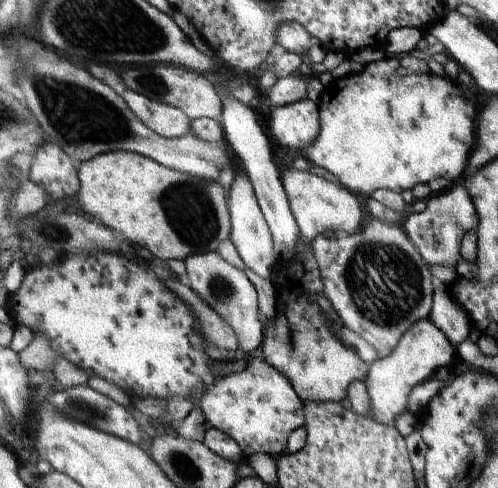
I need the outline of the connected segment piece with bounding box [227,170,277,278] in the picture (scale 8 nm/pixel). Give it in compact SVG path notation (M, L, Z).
M235 170L234 173L233 182L227 196L227 205L231 218L230 242L233 242L234 248L246 267L252 269L262 278L270 278L277 259L273 236L258 204L248 173Z

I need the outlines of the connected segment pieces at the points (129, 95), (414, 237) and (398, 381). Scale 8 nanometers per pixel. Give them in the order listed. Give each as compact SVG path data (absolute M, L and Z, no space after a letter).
M126 87L120 95L136 118L160 137L183 137L191 130L191 120L176 107L165 105Z
M457 183L454 188L433 194L425 201L427 207L421 213L412 213L404 222L404 230L429 266L455 266L461 257L461 238L465 232L476 229L478 215L465 183Z
M428 318L416 321L403 335L397 347L387 356L369 365L364 381L370 399L367 417L381 425L394 426L396 418L407 410L412 389L428 380L440 366L453 368L455 346L432 324Z

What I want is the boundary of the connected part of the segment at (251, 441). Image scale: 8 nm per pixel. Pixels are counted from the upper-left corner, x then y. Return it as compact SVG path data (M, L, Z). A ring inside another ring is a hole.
M252 357L243 371L224 377L218 375L197 404L215 429L230 435L240 445L246 458L254 453L266 453L275 458L283 455L287 452L288 434L306 424L303 402L294 387L283 374L262 360L262 357Z

